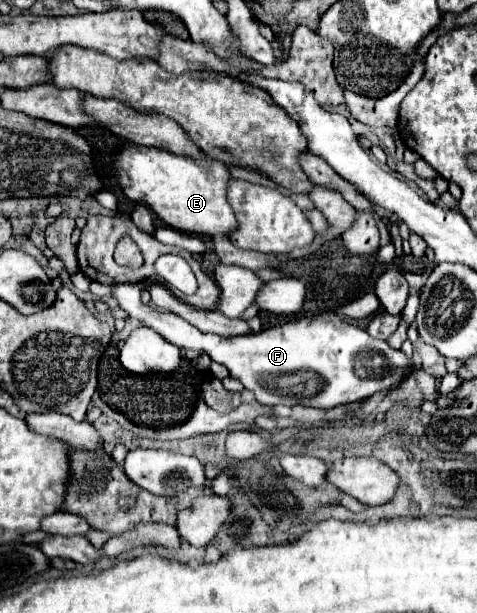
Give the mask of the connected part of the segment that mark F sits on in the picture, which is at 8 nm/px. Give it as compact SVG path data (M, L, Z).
M116 284L114 298L130 318L154 328L168 342L184 350L204 352L214 362L226 366L230 376L240 380L246 390L254 392L256 400L264 406L302 404L314 408L334 408L340 404L362 402L376 392L398 386L406 378L408 358L404 352L392 350L384 340L372 338L366 330L344 322L332 312L322 312L312 318L298 318L258 334L252 332L224 338L220 334L200 332L176 314L158 312L150 306L144 306L138 284Z

